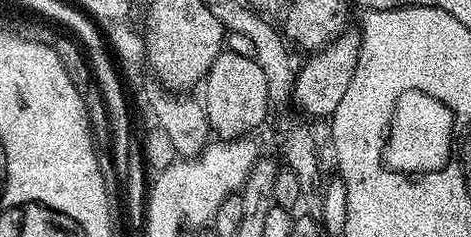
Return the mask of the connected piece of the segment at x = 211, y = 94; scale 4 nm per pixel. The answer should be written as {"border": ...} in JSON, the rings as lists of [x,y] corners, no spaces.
{"border":[[[228,49],[222,50],[209,67],[209,73],[203,80],[204,87],[203,104],[206,116],[209,118],[209,130],[218,140],[232,141],[248,136],[264,121],[265,114],[270,114],[266,78],[263,77],[263,72],[259,69],[255,59],[239,57],[239,53],[231,53]]]}

